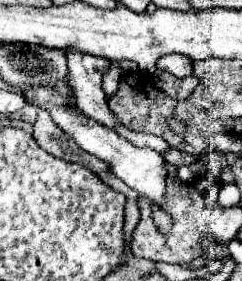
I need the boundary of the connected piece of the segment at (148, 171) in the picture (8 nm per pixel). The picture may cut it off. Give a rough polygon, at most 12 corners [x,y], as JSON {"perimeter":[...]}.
{"perimeter":[[54,89],[26,91],[88,153],[150,199],[154,225],[170,233],[160,207],[170,173],[164,157],[70,109]]}

